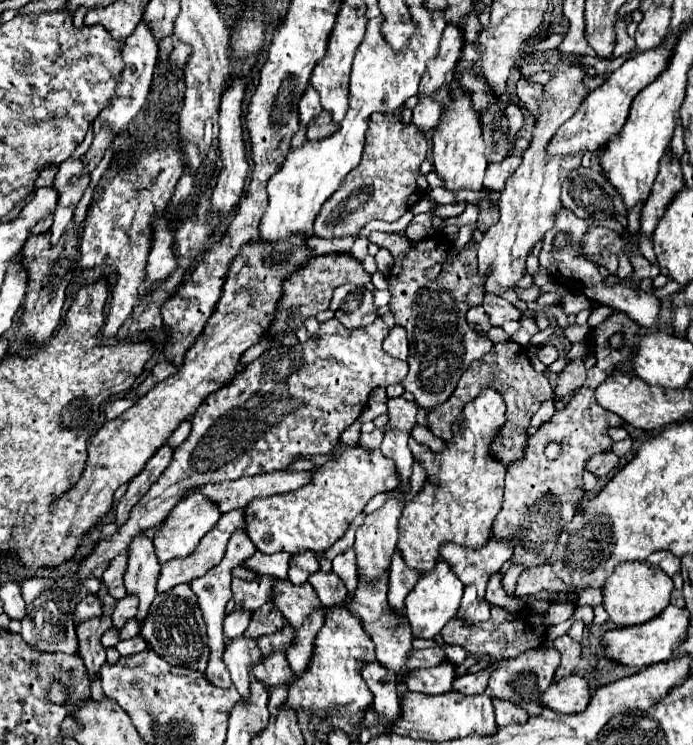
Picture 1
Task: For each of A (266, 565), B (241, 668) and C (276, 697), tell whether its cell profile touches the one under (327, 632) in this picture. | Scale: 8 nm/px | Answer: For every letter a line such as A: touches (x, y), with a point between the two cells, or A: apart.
A: apart
B: apart
C: touches (288, 693)

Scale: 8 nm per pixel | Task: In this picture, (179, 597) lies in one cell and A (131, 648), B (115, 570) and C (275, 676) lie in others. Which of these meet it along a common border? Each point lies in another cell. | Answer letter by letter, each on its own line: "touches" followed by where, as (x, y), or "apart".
A: touches (145, 640)
B: apart
C: apart

